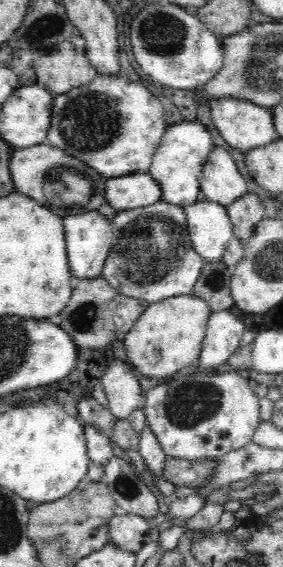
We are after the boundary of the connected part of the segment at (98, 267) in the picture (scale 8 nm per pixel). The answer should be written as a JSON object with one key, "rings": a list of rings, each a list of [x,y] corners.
{"rings":[[[89,211],[81,214],[68,214],[63,217],[63,224],[68,263],[74,279],[100,276],[113,244],[111,221],[98,211]]]}

